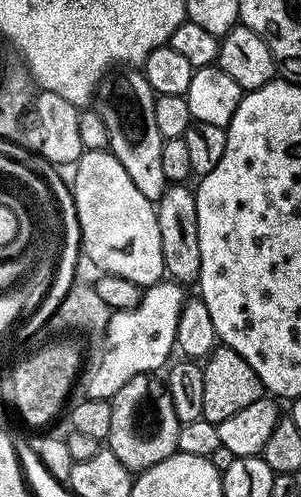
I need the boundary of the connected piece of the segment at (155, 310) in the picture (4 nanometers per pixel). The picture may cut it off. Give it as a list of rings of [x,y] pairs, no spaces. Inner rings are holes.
[[[162,279],[147,286],[137,306],[113,310],[109,314],[104,351],[98,361],[99,366],[86,383],[84,393],[87,398],[110,401],[134,375],[159,372],[158,369],[169,362],[170,353],[175,350],[178,319],[186,300],[186,292],[182,286],[168,280]]]

